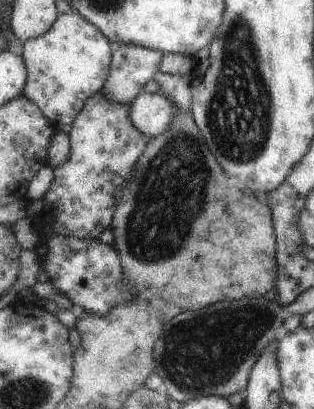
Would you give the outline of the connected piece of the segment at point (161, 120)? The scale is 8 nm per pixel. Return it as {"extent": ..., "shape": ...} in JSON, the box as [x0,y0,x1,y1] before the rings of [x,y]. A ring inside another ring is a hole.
{"extent":[130,92,179,137],"shape":[[[140,92],[130,102],[130,119],[145,136],[156,137],[170,128],[179,108],[162,92]]]}

